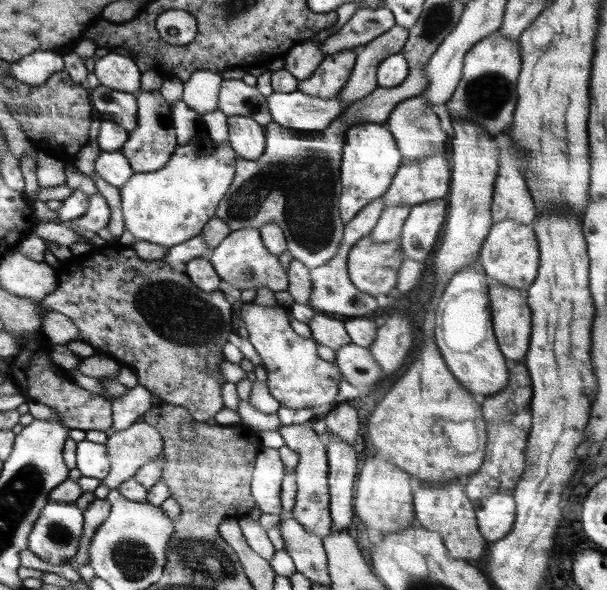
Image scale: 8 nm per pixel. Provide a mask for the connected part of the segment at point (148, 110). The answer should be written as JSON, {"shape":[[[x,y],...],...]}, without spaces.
{"shape":[[[158,90],[138,91],[135,93],[135,97],[138,126],[136,126],[136,130],[129,132],[129,138],[120,151],[128,159],[135,173],[154,172],[160,170],[170,160],[172,153],[179,145],[172,122],[172,106],[164,100]]]}

